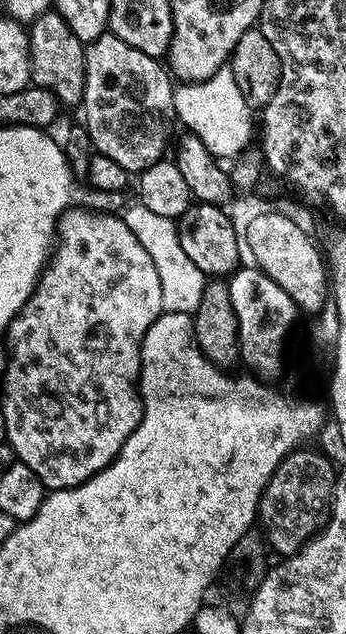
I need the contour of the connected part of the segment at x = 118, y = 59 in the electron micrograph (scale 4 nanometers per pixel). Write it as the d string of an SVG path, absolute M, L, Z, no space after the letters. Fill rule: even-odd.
M104 34L101 38L97 38L92 44L86 45L85 48L85 90L81 101L81 109L87 115L85 127L87 133L91 135L91 141L98 155L105 158L113 158L113 162L117 162L119 166L125 169L129 174L138 174L144 172L149 166L153 166L157 161L164 159L167 143L171 140L171 120L173 124L173 109L175 106L175 94L173 91L173 76L170 71L156 57L149 54L141 54L141 50L133 50L133 46L129 46L129 42L121 42L121 38L110 34Z

